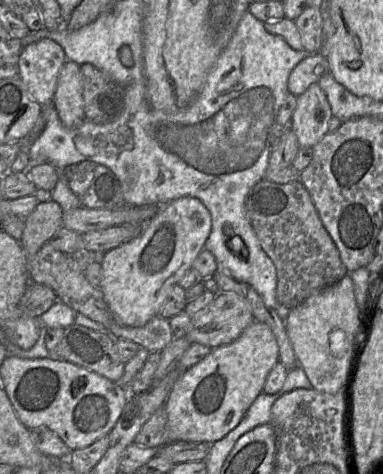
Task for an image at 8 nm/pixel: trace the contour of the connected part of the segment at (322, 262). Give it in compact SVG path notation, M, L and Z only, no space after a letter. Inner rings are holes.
M268 179L259 181L248 195L247 212L263 250L276 267L276 297L282 306L292 309L348 273L309 192L300 181L287 184Z

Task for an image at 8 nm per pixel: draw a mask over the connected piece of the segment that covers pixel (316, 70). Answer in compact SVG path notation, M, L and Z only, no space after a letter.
M312 53L291 71L288 78L288 91L298 96L328 73L330 73L330 67L326 56L322 53Z

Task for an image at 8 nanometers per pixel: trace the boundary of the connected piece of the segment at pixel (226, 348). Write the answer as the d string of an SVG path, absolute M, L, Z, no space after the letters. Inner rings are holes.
M254 321L234 342L212 349L199 363L187 369L175 383L165 403L170 441L214 443L224 438L242 420L263 388L273 367L279 362L279 347L270 327Z

